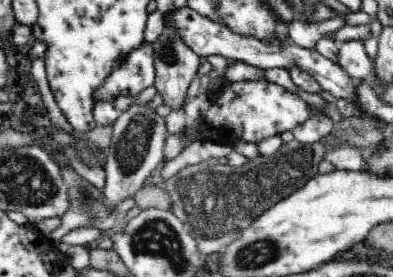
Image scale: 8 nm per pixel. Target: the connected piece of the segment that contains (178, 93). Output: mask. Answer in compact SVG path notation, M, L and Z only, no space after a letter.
M164 20L165 28L159 35L157 40L153 42L153 61L155 61L155 88L163 98L163 105L169 105L172 110L182 108L189 97L187 96L187 88L190 87L193 78L200 66L199 55L195 54L192 48L176 33L176 28L170 20Z

